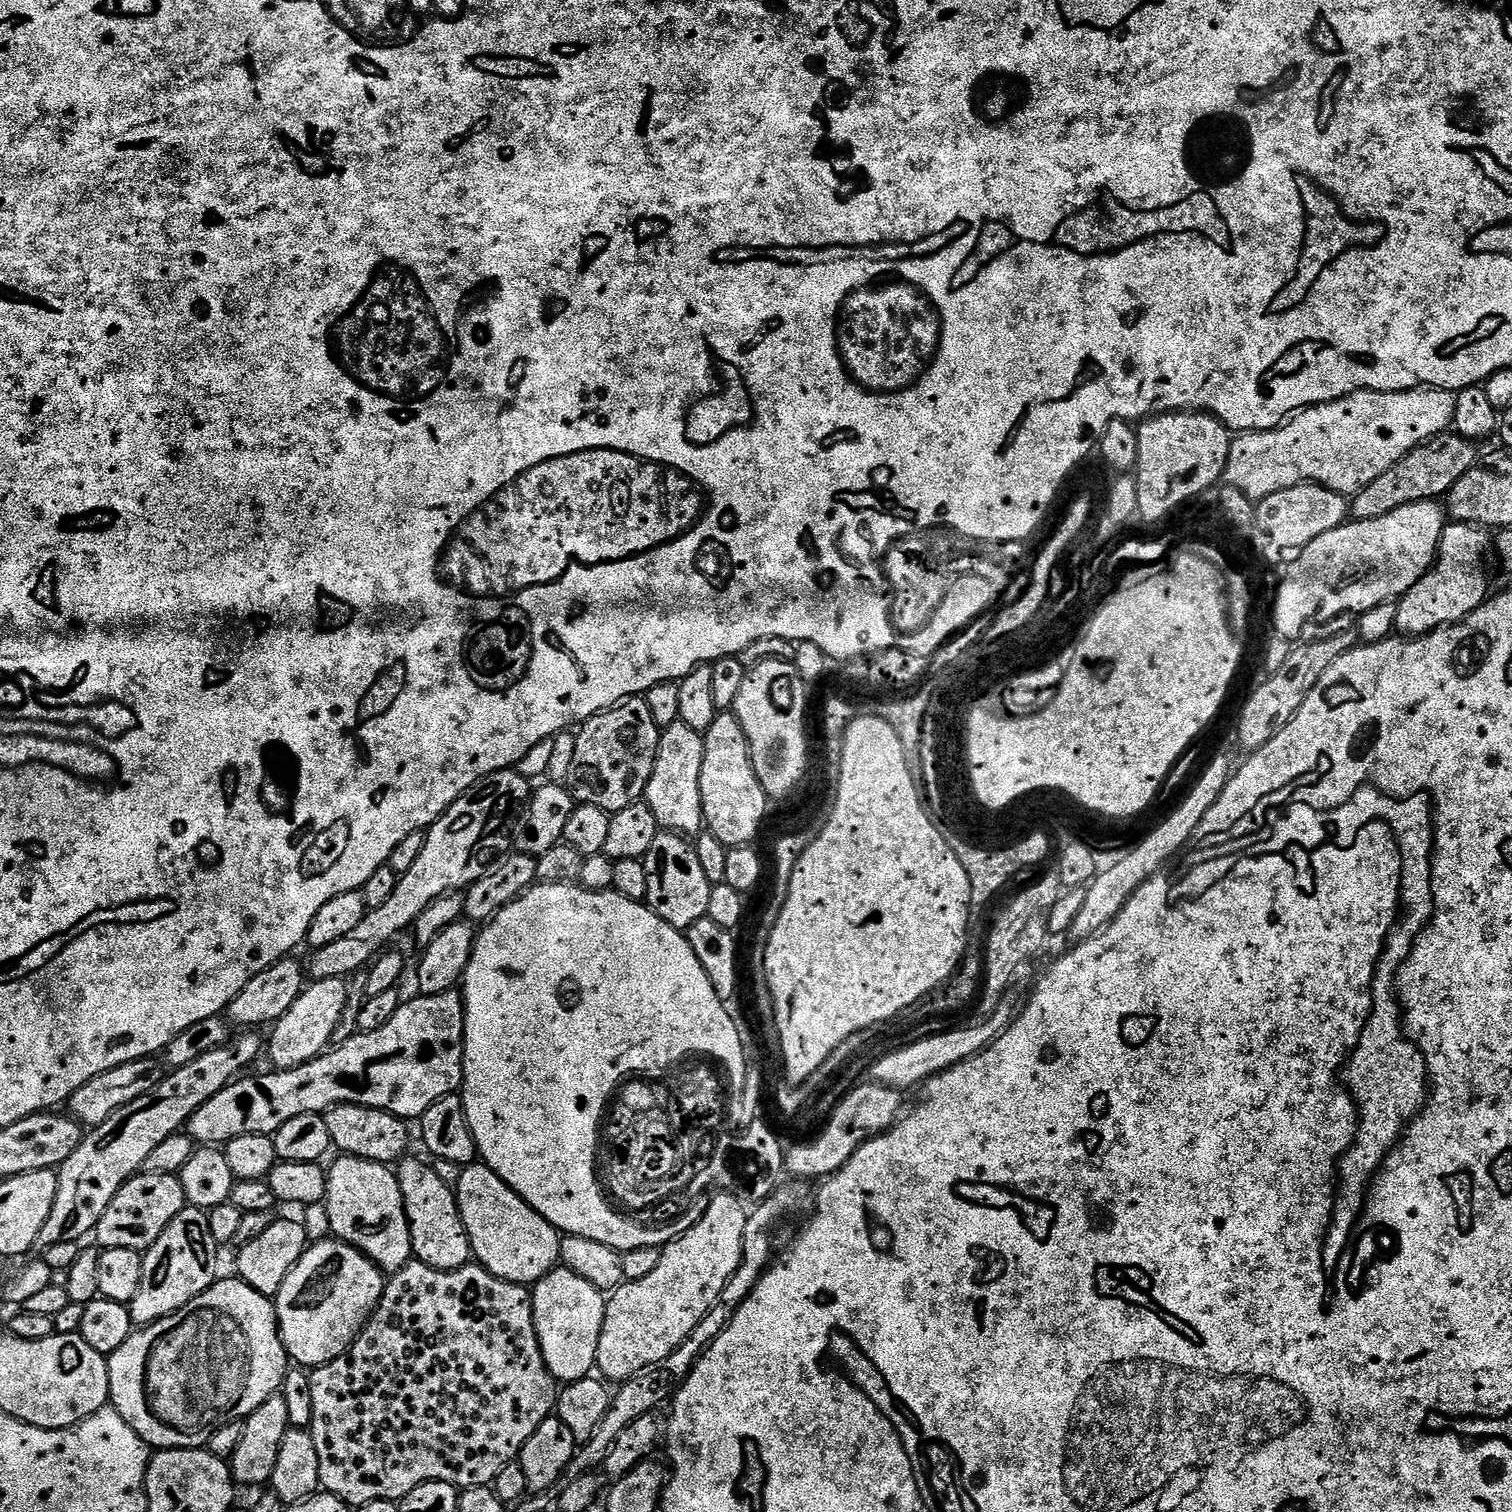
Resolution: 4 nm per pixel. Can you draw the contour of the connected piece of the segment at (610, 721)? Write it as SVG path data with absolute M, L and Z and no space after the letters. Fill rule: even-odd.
M629 698L585 720L576 732L574 762L566 781L572 799L577 805L598 806L609 814L637 803L650 782L661 731L654 718L650 718L650 706L644 698Z

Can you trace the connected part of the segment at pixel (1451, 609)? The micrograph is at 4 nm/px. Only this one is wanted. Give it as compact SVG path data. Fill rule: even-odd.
M1445 523L1444 537L1440 539L1440 548L1436 552L1436 561L1422 579L1405 596L1399 597L1396 604L1396 632L1408 638L1419 638L1440 628L1449 628L1465 620L1474 609L1489 599L1488 572L1484 569L1484 555L1490 552L1490 536L1485 529L1475 524Z

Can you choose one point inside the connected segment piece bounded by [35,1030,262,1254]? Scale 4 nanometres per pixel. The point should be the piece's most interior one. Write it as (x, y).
(109, 1155)

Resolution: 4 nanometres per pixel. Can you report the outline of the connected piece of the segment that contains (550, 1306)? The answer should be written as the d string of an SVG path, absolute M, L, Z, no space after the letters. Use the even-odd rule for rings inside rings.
M557 1266L537 1280L532 1293L534 1330L542 1350L542 1358L553 1380L571 1382L593 1375L598 1354L598 1338L602 1334L605 1293L599 1292L586 1278L578 1278L570 1269Z

